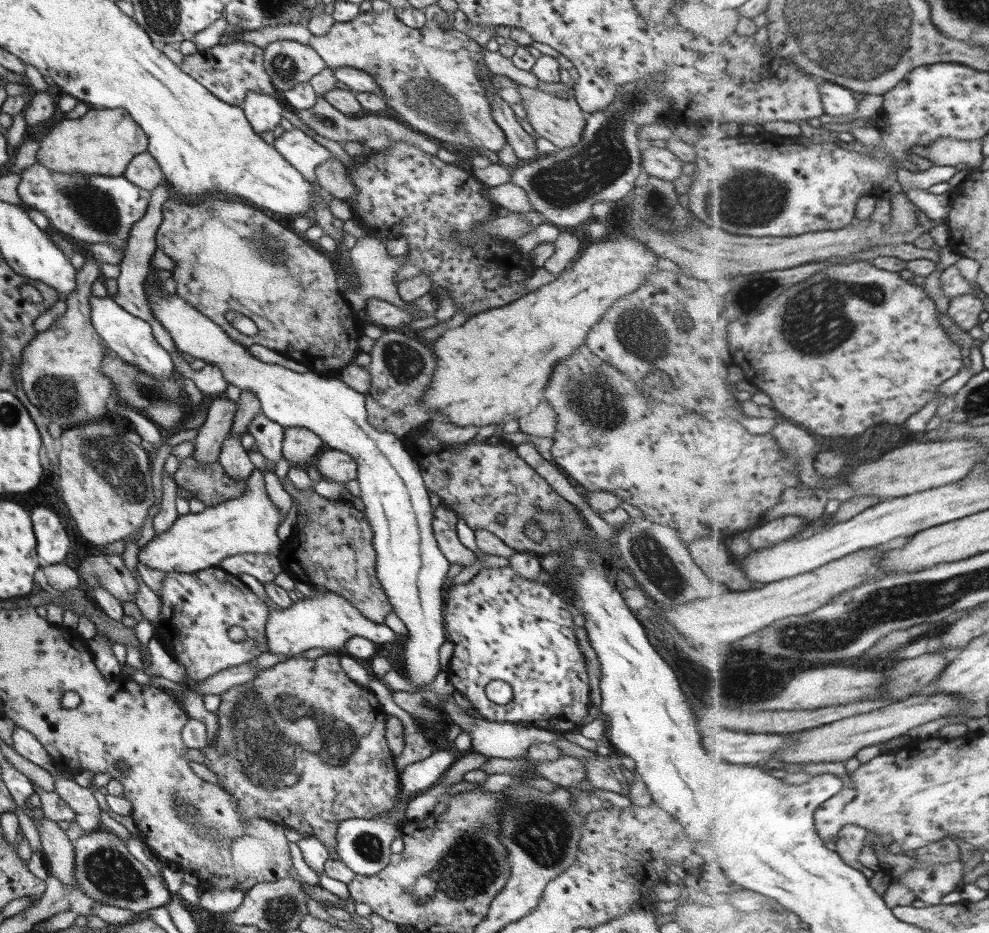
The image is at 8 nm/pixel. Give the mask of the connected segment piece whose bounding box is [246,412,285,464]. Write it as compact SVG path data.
M259 412L247 426L246 433L254 436L258 451L266 459L277 464L283 458L281 444L284 440L284 431L285 427L280 426L277 422L264 416L264 413Z

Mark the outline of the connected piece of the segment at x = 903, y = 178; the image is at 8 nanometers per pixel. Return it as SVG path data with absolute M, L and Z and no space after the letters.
M935 165L927 171L910 172L905 168L898 169L897 180L901 185L903 193L912 189L928 190L931 186L942 184L942 182L951 183L959 174L956 166L938 166Z

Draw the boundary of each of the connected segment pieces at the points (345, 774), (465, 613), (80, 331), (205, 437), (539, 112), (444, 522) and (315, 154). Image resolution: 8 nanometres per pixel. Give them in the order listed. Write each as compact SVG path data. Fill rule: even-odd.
M329 653L312 660L306 659L301 655L287 658L286 661L281 661L271 668L260 670L258 677L252 683L234 686L234 688L224 692L220 695L220 699L219 709L216 712L218 718L218 735L214 739L215 742L210 742L208 746L202 748L207 758L203 764L218 775L222 781L222 784L218 786L236 798L237 811L245 819L254 817L265 818L266 820L299 831L304 835L304 839L308 837L317 838L330 852L329 859L339 860L335 853L339 822L348 820L349 818L365 818L366 820L370 820L383 815L393 808L398 794L397 789L400 777L393 752L389 749L385 738L385 724L388 713L382 708L372 691L367 687L354 683L354 681L348 678L342 666L340 666L337 653ZM298 720L312 720L312 724L316 724L316 732L318 732L318 727L320 727L320 748L316 748L316 752L309 752L302 749L299 745L290 745L288 743L294 742L292 740L292 724L296 724Z
M508 565L500 566L498 568L481 568L471 580L466 583L452 585L445 590L448 600L446 600L446 610L444 611L444 618L446 627L450 633L450 640L454 643L454 652L450 666L445 672L448 673L448 680L450 684L458 693L472 703L472 708L483 716L486 721L494 723L513 723L514 725L524 725L525 727L535 727L538 729L547 729L552 732L569 732L574 729L582 728L584 719L588 714L588 708L592 706L590 702L590 680L588 679L588 672L586 672L586 662L582 656L582 650L578 645L576 634L574 631L577 626L574 625L574 612L568 610L569 604L566 603L556 592L548 585L538 583L538 581L526 580L521 577L518 572ZM502 680L513 689L513 700L508 704L500 705L490 702L484 694L484 689L492 681Z
M88 259L77 271L76 288L66 296L64 318L54 321L47 331L39 332L23 350L20 376L24 392L50 422L66 429L98 420L106 414L106 400L112 394L112 379L101 367L106 346L90 318L91 288L101 275L99 261Z
M225 396L215 397L207 409L207 417L198 429L198 435L194 441L194 453L192 459L197 464L210 464L219 462L222 443L228 433L231 432L234 415L237 411L237 403Z
M516 82L514 87L516 87L523 96L520 104L526 108L527 115L525 118L529 120L538 136L543 136L546 140L550 140L558 149L572 148L580 142L585 129L587 114L579 107L574 97L572 101L570 101L569 98L562 99L542 92L541 90L528 88Z
M443 502L433 511L433 533L440 550L451 564L470 566L476 560L475 553L464 547L456 534L457 514Z
M299 128L285 130L274 141L274 148L290 163L308 182L319 186L315 168L332 158L332 153L322 144L314 141Z

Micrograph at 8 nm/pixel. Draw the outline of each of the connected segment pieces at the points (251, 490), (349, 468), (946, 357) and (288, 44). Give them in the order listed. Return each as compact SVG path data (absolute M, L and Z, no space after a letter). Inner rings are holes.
M255 468L246 483L247 491L239 497L206 507L200 513L180 515L166 532L155 536L146 547L139 548L139 562L166 573L191 573L218 567L227 556L249 552L278 556L284 542L276 530L285 516L271 503L261 470Z
M328 449L317 459L318 470L324 480L347 483L357 477L357 462L346 452Z
M856 261L850 264L832 265L816 274L816 276L790 287L784 294L776 298L762 314L748 316L748 318L736 320L731 324L732 354L735 368L738 374L743 375L748 381L760 390L765 391L772 398L773 408L779 411L784 419L805 426L821 438L822 436L856 436L856 434L864 434L866 430L870 430L878 422L904 424L908 418L912 418L914 414L923 411L924 407L927 407L938 397L940 386L946 380L954 378L964 368L962 348L946 333L945 326L940 322L936 300L928 294L929 291L923 285L918 286L912 284L912 280L902 278L900 273L878 268L872 261Z
M279 40L263 48L263 65L278 90L290 90L296 83L309 81L327 67L325 60L307 44L293 40Z

